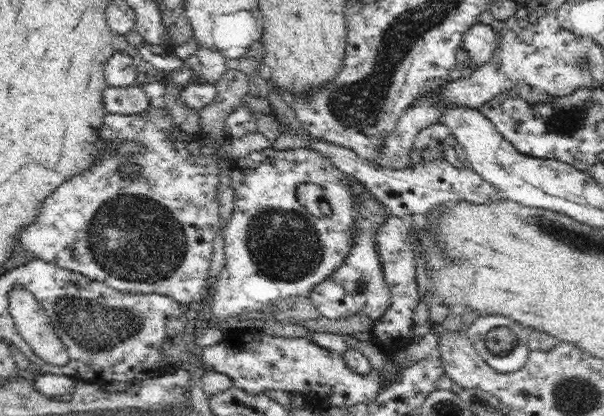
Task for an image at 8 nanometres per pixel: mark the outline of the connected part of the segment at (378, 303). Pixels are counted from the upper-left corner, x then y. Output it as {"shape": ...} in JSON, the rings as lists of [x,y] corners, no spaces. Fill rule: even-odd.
{"shape":[[[344,177],[352,194],[356,196],[356,219],[354,219],[354,243],[340,267],[336,267],[330,277],[318,283],[310,293],[314,306],[328,319],[348,319],[357,313],[367,315],[373,322],[378,321],[390,308],[391,289],[385,282],[381,259],[375,244],[378,228],[385,222],[390,210],[378,201],[371,192],[366,192],[361,182]]]}

